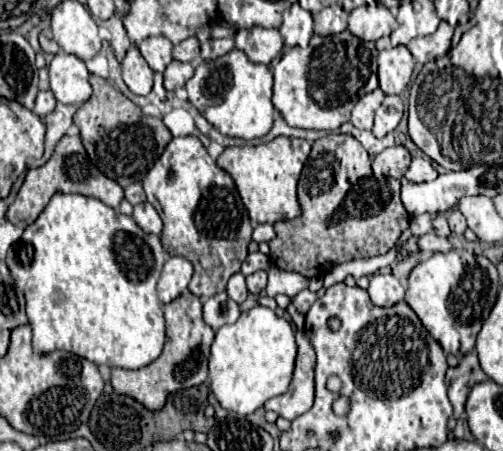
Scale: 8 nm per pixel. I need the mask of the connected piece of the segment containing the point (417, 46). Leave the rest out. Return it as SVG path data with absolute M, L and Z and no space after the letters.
M442 22L434 34L422 36L422 38L414 38L408 44L408 50L412 52L416 62L426 64L426 62L430 62L430 60L434 60L438 56L448 54L452 34L454 34L454 28L448 22Z

